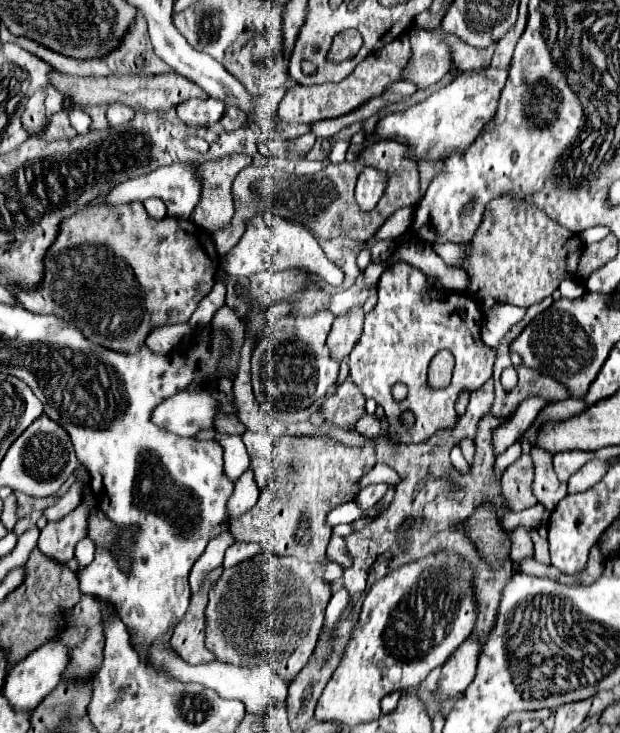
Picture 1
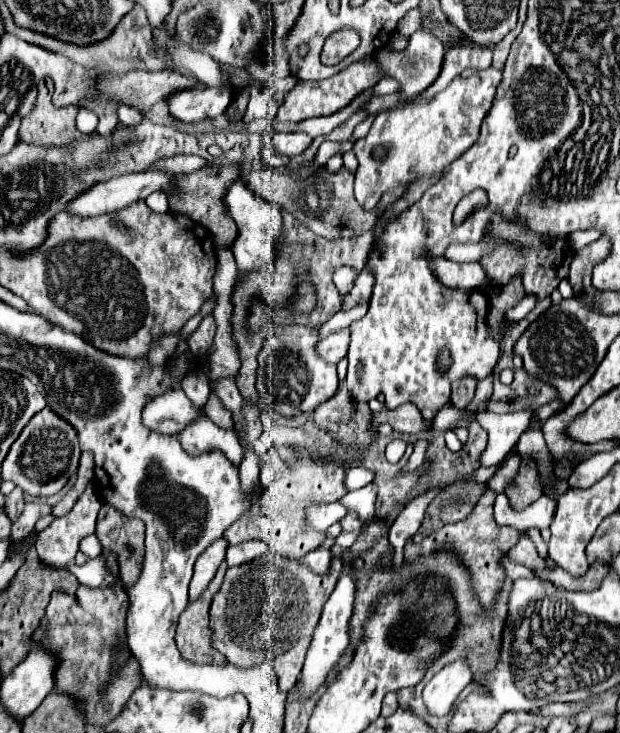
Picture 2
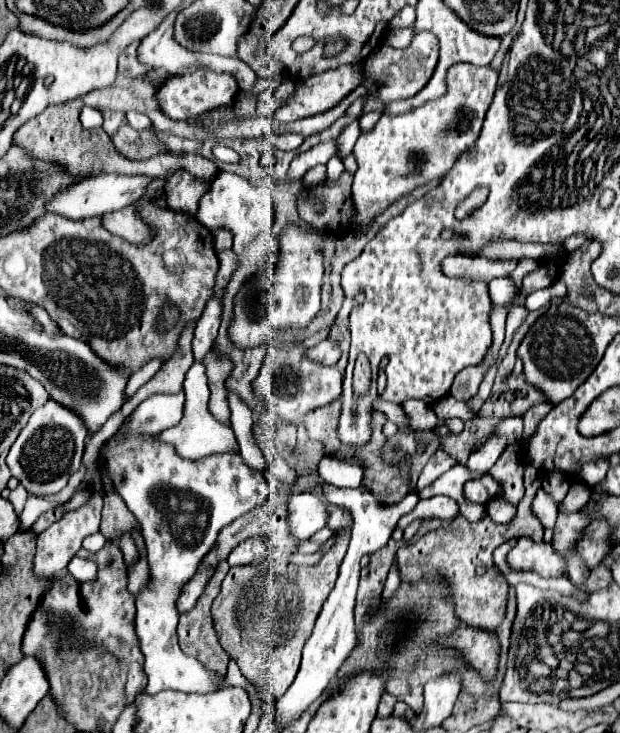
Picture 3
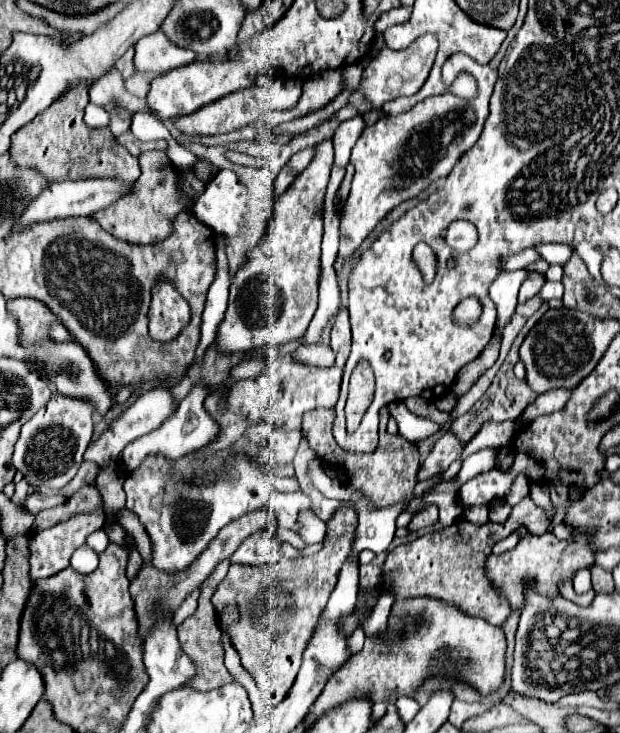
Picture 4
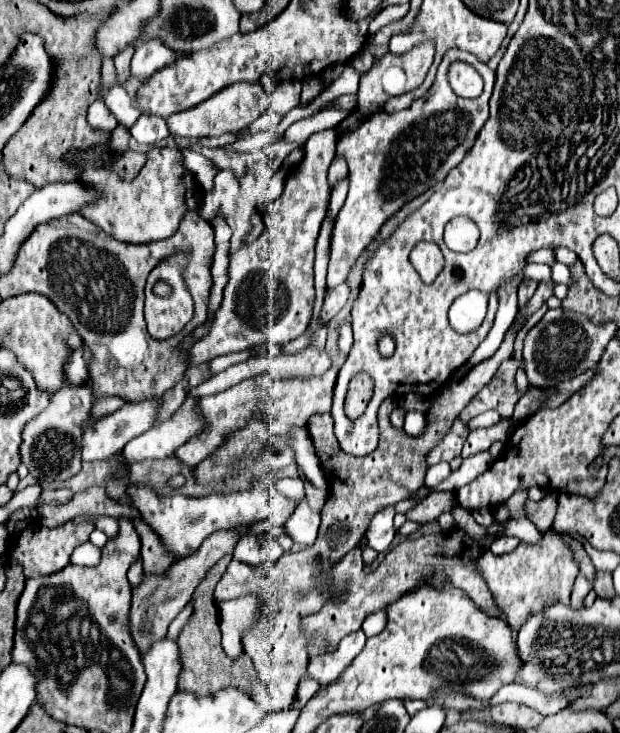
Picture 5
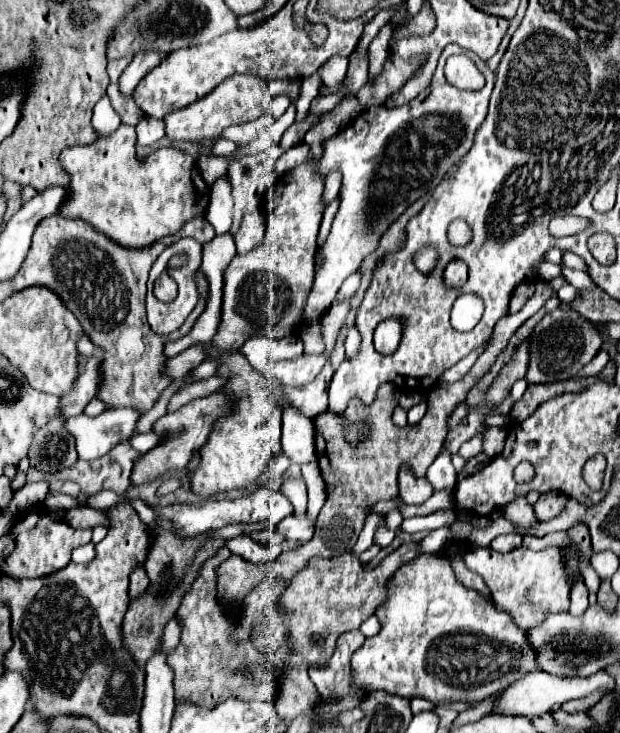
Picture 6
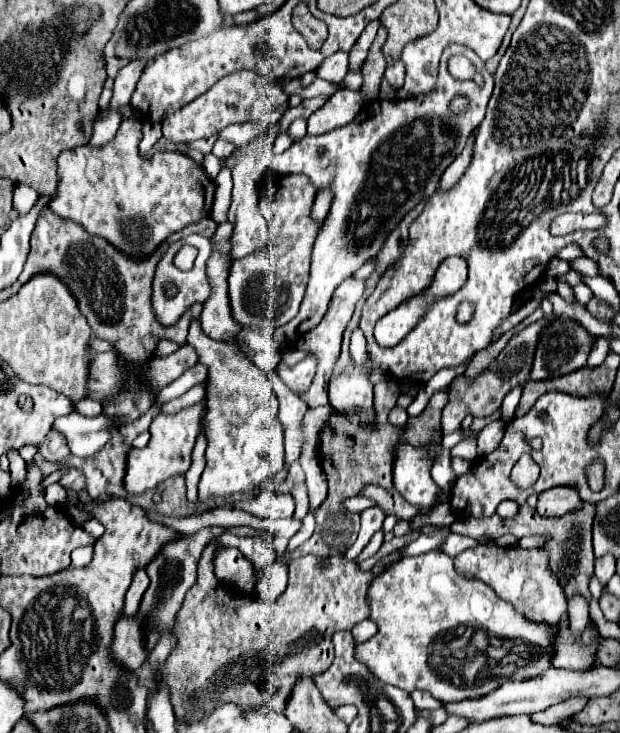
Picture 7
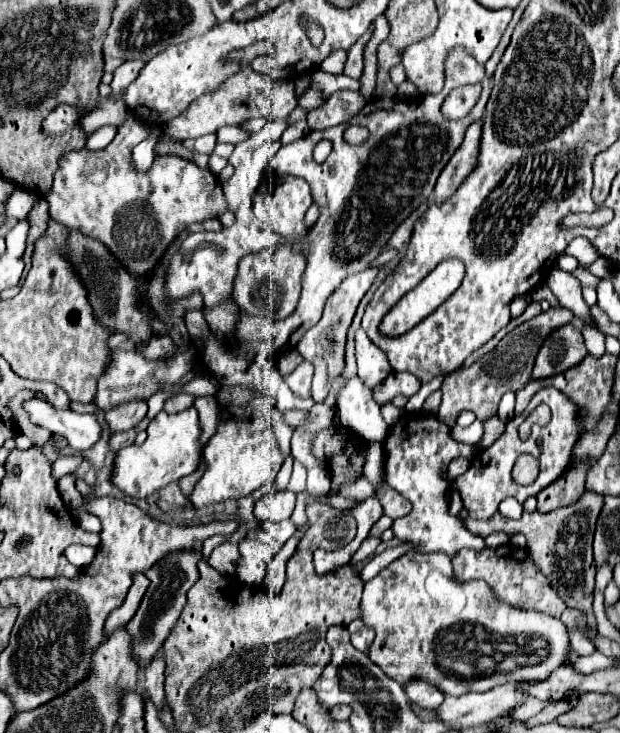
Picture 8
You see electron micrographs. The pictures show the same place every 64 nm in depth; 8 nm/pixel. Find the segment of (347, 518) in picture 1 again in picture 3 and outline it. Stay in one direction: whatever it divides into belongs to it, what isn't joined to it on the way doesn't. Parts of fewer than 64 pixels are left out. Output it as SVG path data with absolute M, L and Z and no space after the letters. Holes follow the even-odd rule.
M304 494L294 498L294 514L292 514L292 532L300 540L308 540L314 532L326 526L328 522L328 502L320 500L318 496Z

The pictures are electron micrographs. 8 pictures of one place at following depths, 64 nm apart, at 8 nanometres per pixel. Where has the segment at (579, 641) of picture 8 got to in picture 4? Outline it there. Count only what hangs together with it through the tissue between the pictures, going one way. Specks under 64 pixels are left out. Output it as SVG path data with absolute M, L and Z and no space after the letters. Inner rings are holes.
M578 570L574 576L572 576L572 582L574 582L574 590L578 594L582 592L588 592L592 588L590 584L590 570Z

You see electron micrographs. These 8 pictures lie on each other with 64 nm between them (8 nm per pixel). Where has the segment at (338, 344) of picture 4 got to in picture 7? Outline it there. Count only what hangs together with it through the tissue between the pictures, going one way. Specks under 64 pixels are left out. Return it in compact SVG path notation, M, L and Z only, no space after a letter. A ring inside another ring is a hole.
M356 328L352 332L350 338L350 356L358 366L364 366L364 362L368 362L368 354L366 354L366 342L364 342L364 334L360 328Z

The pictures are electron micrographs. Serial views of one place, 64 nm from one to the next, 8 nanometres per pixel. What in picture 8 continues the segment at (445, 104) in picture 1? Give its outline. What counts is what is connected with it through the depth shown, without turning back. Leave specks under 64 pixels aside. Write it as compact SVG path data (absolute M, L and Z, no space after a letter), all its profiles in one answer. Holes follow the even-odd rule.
M458 46L458 48L452 48L450 54L446 56L446 62L444 62L444 88L438 94L420 96L414 102L374 98L356 114L356 118L352 118L352 122L338 124L338 126L322 130L322 132L310 132L308 136L304 136L304 138L300 138L300 140L292 142L292 144L286 144L286 146L282 146L278 150L278 154L269 162L270 168L273 168L272 170L275 170L275 173L280 176L292 174L292 176L302 176L304 180L308 180L308 184L312 188L312 196L320 204L320 218L310 228L308 238L302 242L304 252L308 256L308 266L306 266L306 272L304 272L302 296L300 296L300 302L298 302L294 314L288 316L284 322L266 322L264 318L240 314L240 320L238 320L238 326L236 326L236 336L234 336L236 338L234 352L238 356L248 358L248 362L256 360L258 348L254 346L254 342L260 342L262 346L270 344L276 354L280 354L282 350L290 350L300 342L304 332L308 332L322 318L324 304L326 304L328 296L340 286L340 282L350 274L358 274L358 272L366 270L368 262L382 252L382 248L390 240L392 232L410 216L412 210L416 210L424 200L430 198L440 172L444 170L444 166L448 164L452 154L460 148L466 128L472 122L482 120L486 102L490 98L490 90L492 90L492 86L490 86L490 78L484 72L484 66L478 64L472 54L468 54L464 48ZM476 82L482 82L482 94L480 94L474 110L470 110L470 114L466 118L444 120L442 110L440 110L444 98L454 88L476 84ZM350 124L362 124L362 126L368 128L368 138L360 146L350 146L344 140L344 130ZM320 140L330 140L332 142L332 152L326 158L326 162L316 164L314 158L312 158L312 150Z

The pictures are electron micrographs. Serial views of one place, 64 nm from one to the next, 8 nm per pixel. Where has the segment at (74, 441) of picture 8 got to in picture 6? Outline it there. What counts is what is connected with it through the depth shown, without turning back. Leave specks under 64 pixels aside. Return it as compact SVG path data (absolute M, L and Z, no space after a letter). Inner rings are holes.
M112 408L104 414L90 418L70 418L66 430L76 438L76 450L82 460L96 460L108 454L116 444L128 440L136 424L140 420L140 412L134 408Z

